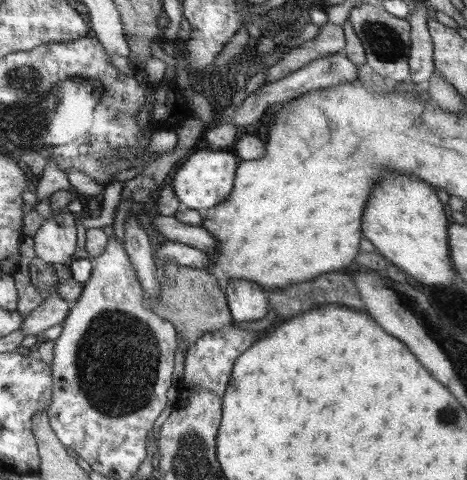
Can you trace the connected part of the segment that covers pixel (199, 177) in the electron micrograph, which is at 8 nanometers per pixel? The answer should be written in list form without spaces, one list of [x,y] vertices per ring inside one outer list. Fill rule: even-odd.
[[[210,148],[196,151],[179,164],[174,174],[174,180],[172,180],[174,195],[190,210],[204,212],[217,207],[234,190],[238,168],[238,158],[231,149]]]

